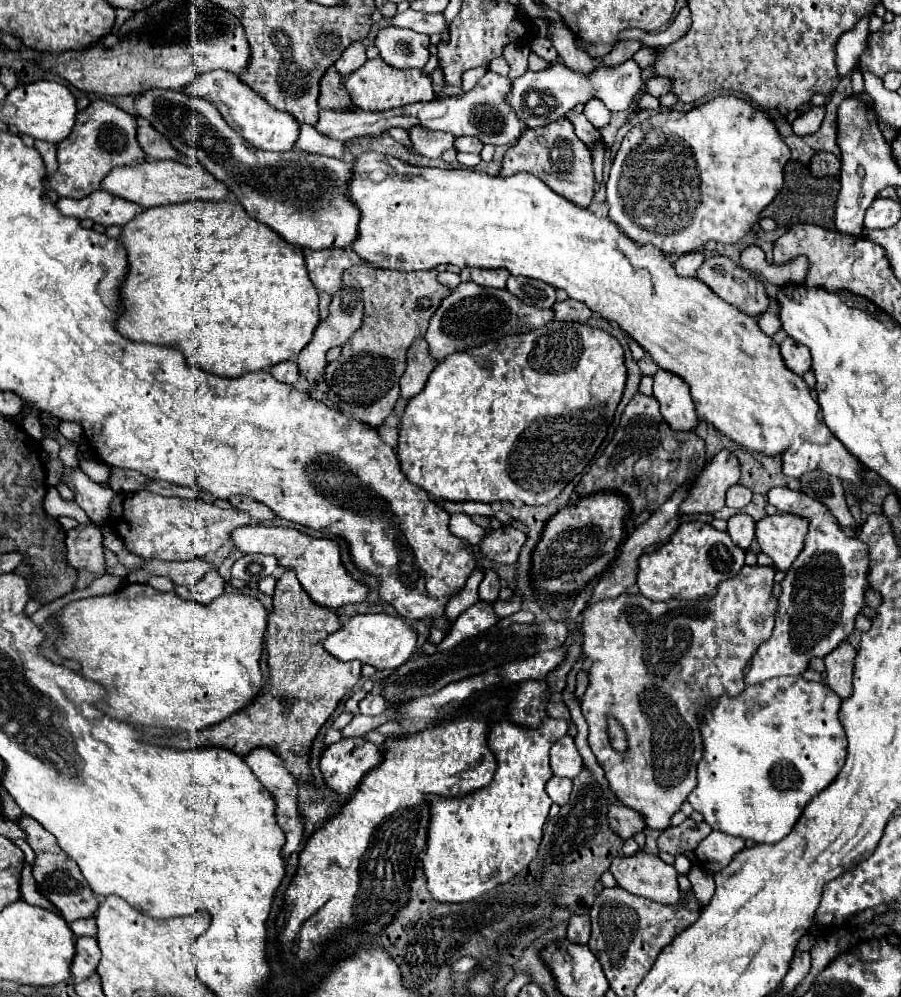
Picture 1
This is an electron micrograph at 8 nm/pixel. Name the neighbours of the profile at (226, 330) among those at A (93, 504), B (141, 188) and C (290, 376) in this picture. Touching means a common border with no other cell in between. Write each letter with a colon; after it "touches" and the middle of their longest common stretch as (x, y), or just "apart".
A: apart
B: touches (188, 201)
C: touches (282, 361)

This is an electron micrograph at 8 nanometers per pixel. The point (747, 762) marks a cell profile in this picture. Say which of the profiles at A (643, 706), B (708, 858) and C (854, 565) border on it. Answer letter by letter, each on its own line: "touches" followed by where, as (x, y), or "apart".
A: touches (701, 735)
B: touches (729, 834)
C: touches (772, 677)

